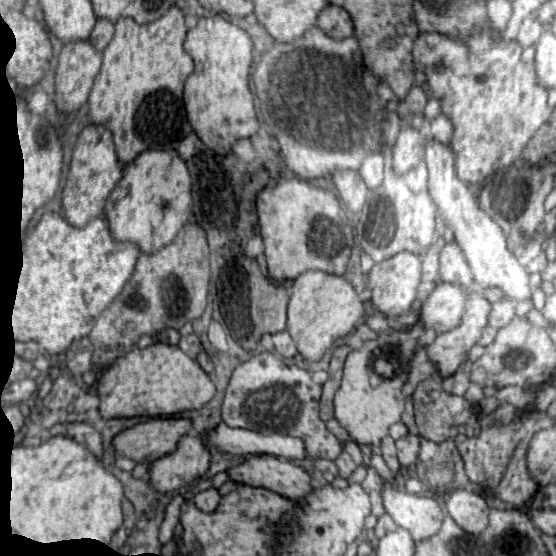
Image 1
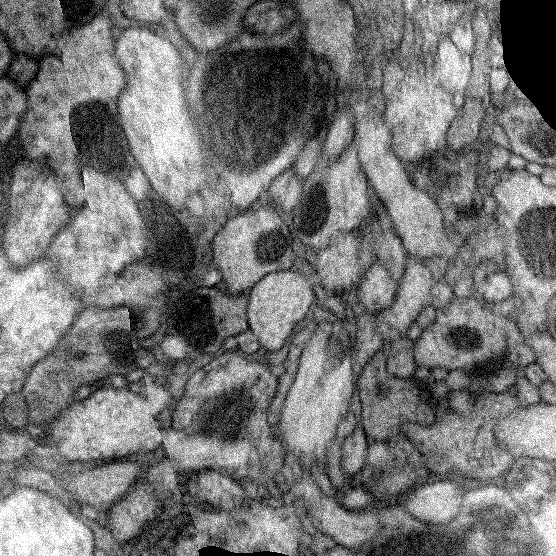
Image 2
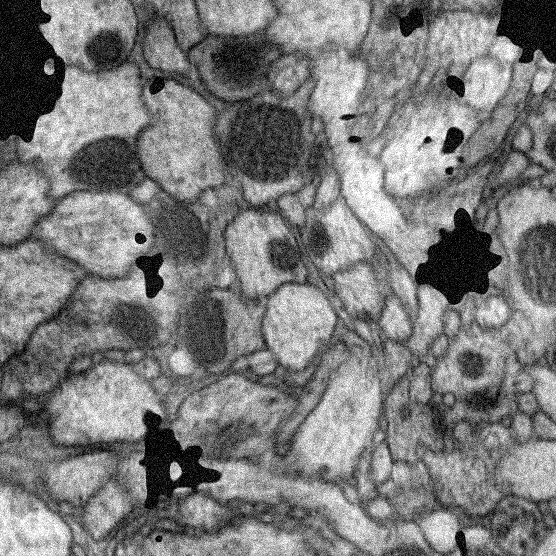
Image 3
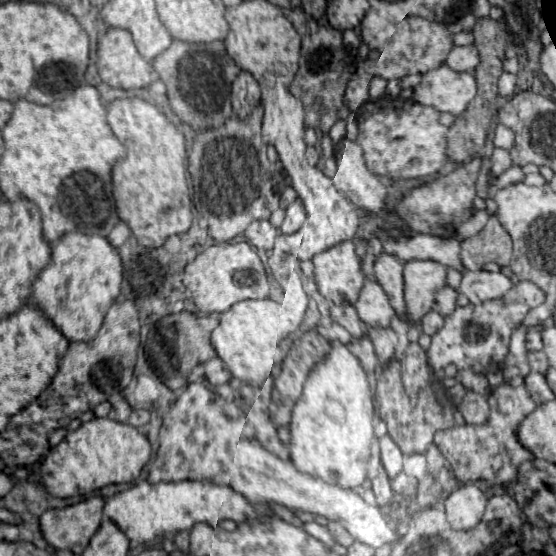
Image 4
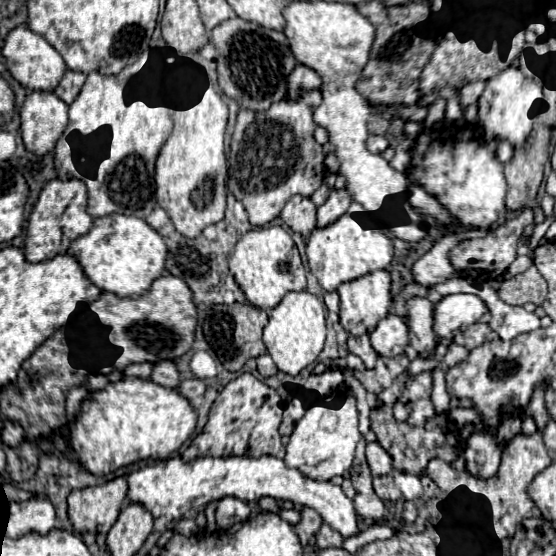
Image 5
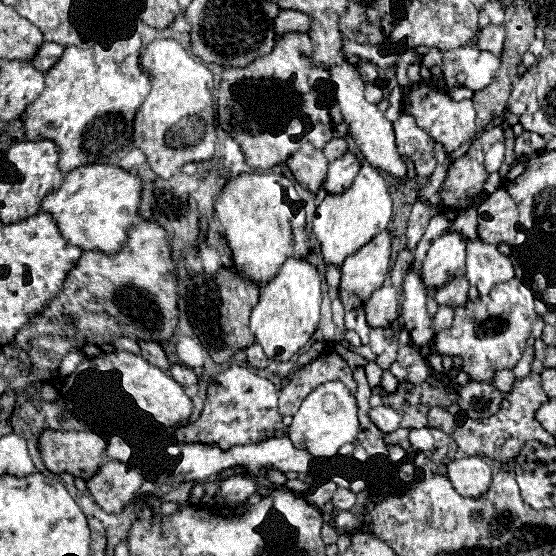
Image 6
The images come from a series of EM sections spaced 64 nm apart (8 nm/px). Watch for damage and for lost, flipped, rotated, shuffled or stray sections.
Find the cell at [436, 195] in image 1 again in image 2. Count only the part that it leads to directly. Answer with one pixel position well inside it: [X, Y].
[415, 217]

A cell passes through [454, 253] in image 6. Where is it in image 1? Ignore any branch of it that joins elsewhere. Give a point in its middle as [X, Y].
[449, 352]

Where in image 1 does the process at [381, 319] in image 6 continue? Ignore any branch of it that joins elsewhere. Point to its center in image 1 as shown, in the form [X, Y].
[442, 312]

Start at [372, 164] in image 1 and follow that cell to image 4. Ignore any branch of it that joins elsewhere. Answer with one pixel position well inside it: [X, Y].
[277, 218]

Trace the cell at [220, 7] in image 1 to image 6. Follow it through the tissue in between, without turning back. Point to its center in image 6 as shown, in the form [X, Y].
[156, 3]

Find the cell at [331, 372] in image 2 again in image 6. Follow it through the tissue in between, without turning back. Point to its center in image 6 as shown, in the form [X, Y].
[327, 419]

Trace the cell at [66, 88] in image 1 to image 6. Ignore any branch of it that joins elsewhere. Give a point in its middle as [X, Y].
[19, 86]

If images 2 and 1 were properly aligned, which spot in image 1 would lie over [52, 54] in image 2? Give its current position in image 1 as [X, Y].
[129, 15]

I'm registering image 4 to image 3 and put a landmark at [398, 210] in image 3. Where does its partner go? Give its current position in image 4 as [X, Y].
[383, 189]

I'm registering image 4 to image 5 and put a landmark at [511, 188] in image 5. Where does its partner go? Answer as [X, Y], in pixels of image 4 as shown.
[455, 140]

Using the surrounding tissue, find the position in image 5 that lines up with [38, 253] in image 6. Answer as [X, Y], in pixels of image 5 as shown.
[57, 290]

